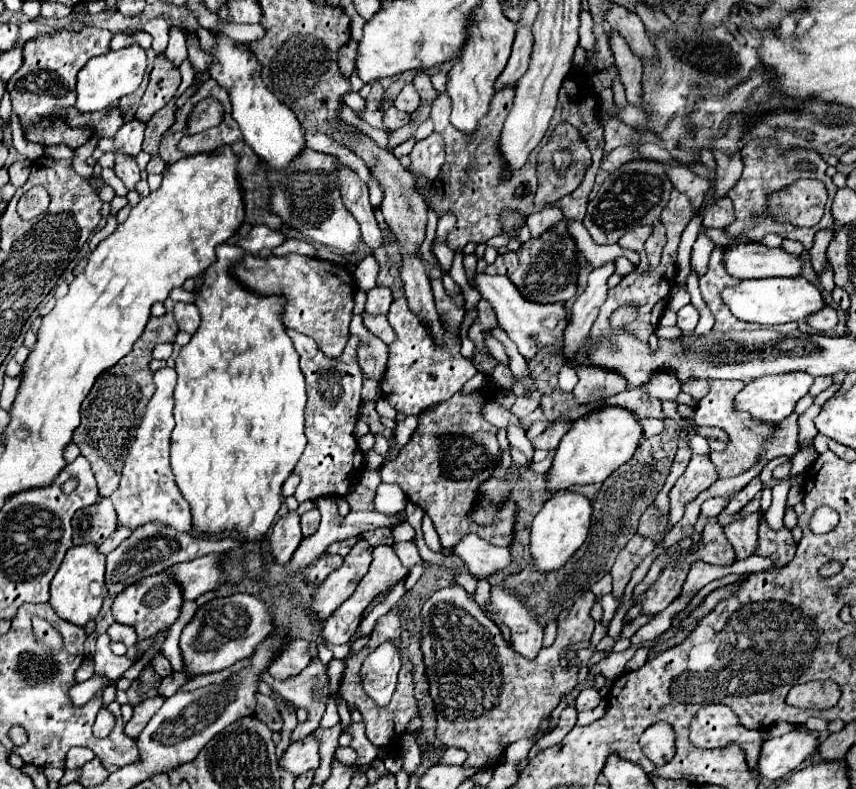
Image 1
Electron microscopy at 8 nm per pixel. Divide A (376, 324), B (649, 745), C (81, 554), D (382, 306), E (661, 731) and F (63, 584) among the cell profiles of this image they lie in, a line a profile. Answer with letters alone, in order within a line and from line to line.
A
B E
C F
D

